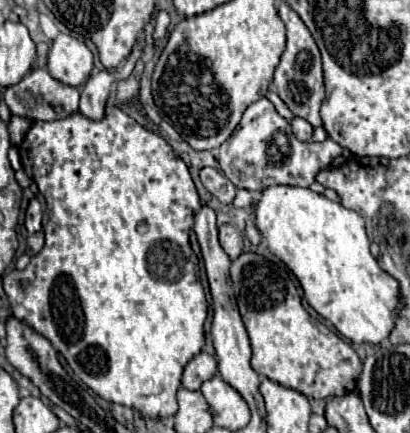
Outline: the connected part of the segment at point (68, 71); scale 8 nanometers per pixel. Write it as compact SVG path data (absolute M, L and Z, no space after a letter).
M59 34L49 50L47 68L53 78L77 88L91 76L93 54L85 42L67 34Z

